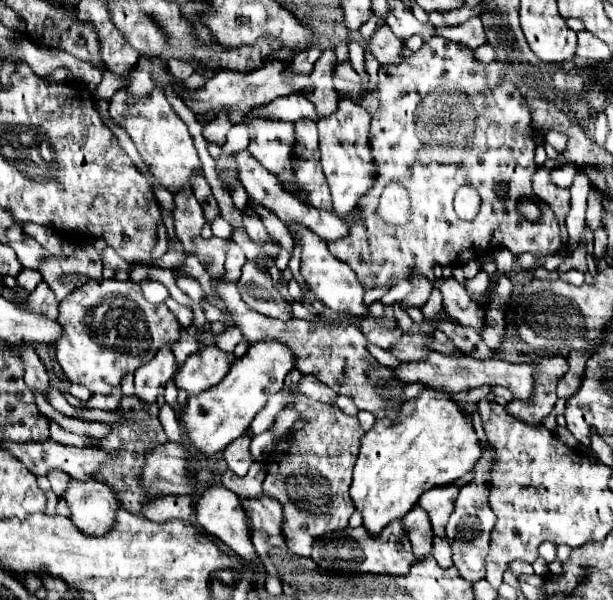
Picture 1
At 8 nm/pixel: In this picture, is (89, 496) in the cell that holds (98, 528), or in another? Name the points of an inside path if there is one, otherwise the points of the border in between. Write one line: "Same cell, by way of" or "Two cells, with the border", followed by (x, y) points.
Same cell, by way of (98, 513)

